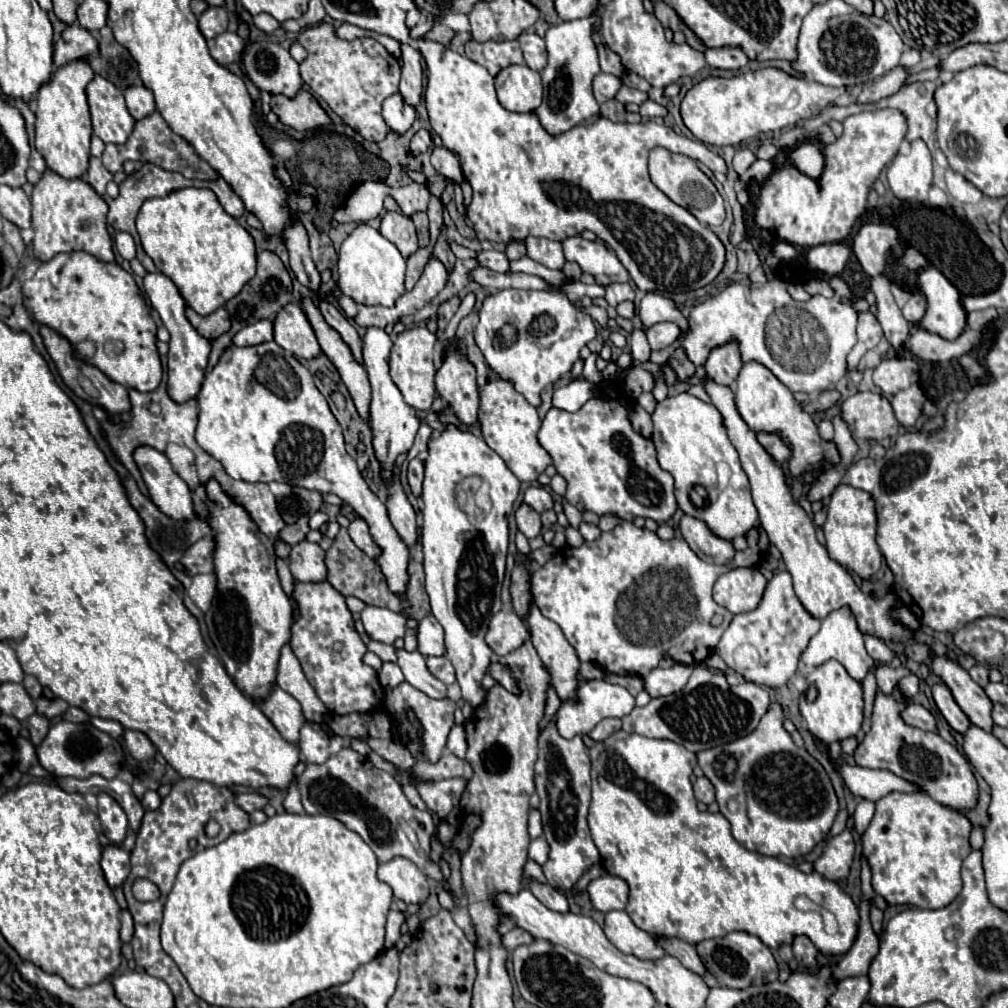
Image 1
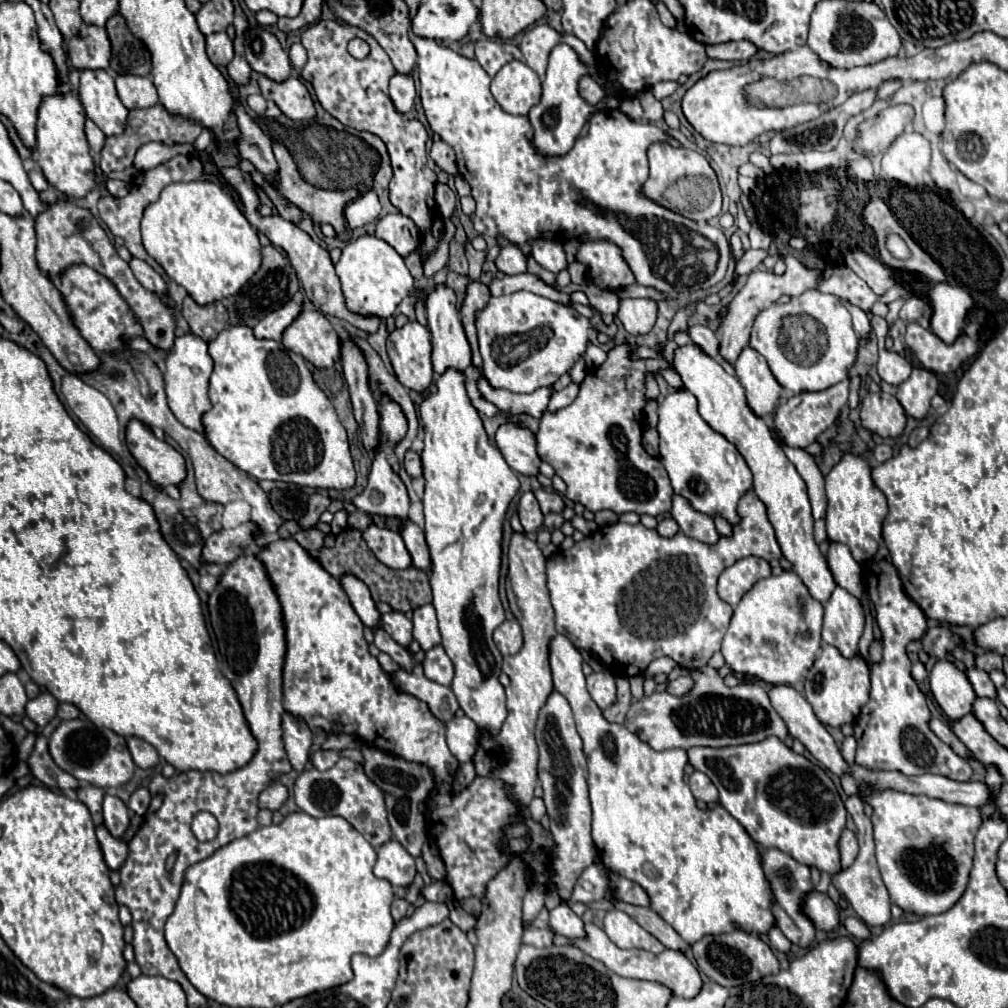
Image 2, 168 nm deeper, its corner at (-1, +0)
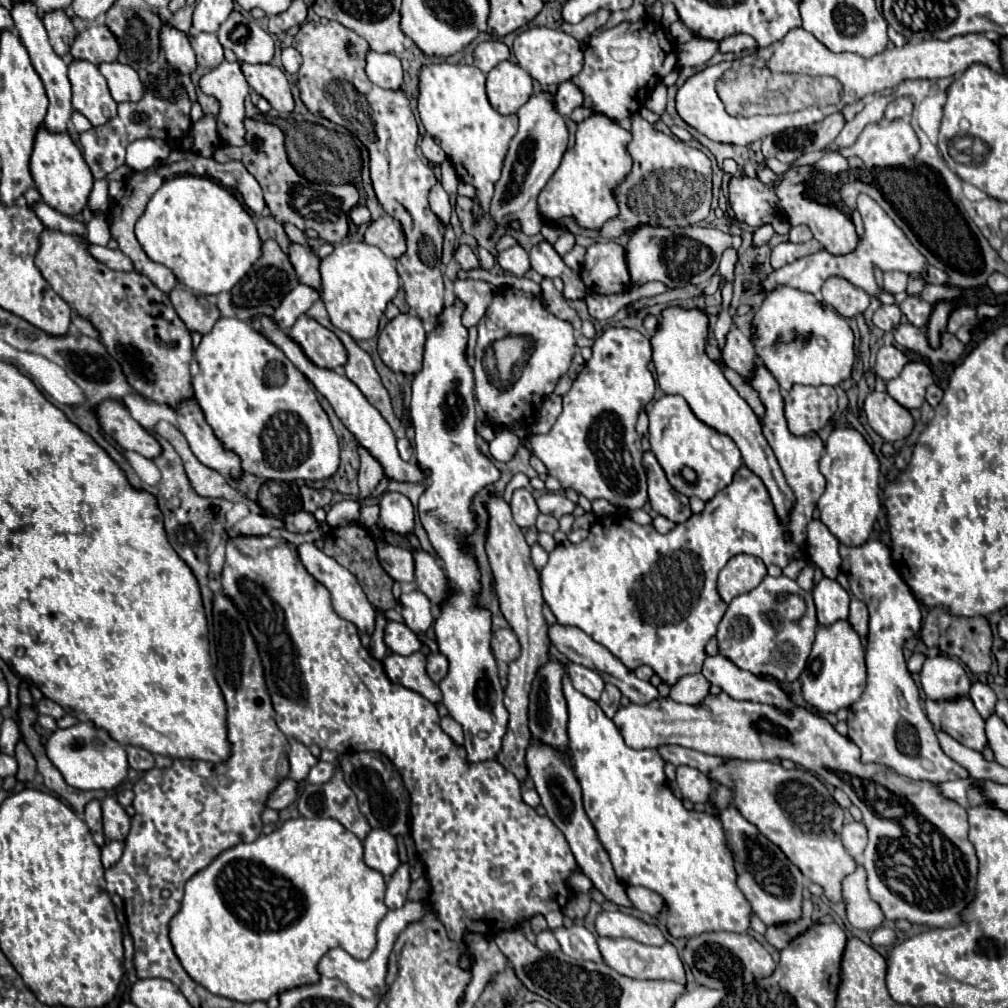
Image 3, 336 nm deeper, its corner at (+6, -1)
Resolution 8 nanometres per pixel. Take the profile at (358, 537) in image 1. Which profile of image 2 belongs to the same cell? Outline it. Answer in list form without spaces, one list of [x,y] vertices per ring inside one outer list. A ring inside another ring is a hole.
[[[371,524],[363,532],[363,538],[369,544],[369,548],[373,550],[373,554],[385,566],[389,566],[393,570],[405,570],[405,568],[409,568],[413,564],[399,532],[393,532],[393,530],[379,528],[379,526]]]

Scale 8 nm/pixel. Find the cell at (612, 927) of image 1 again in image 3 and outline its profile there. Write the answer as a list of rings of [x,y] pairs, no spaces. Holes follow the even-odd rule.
[[[602,911],[596,917],[596,931],[600,937],[628,937],[644,945],[664,945],[666,939],[656,925],[648,925],[624,911]]]

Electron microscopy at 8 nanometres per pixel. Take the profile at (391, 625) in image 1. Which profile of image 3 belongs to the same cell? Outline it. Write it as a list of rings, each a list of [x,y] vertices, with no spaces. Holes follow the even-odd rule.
[[[386,621],[384,643],[392,653],[398,653],[398,655],[412,655],[420,651],[420,645],[422,645],[418,637],[404,623],[398,623],[398,621]]]

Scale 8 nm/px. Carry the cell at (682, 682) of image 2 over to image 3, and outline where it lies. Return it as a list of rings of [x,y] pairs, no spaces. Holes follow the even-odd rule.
[[[684,675],[670,687],[670,699],[676,699],[678,703],[700,703],[704,695],[708,695],[710,683],[704,679],[704,675]]]

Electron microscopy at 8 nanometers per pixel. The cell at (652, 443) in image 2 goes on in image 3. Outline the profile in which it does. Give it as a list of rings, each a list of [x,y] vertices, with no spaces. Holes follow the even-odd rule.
[[[646,451],[642,457],[644,469],[648,473],[648,495],[650,495],[650,505],[656,513],[664,515],[666,519],[674,523],[684,523],[692,517],[690,501],[688,497],[680,495],[666,479],[662,467],[658,465],[656,457],[652,451]]]

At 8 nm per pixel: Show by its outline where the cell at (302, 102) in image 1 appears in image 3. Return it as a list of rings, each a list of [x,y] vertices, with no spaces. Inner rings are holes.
[[[242,63],[242,73],[260,97],[264,97],[278,113],[294,111],[294,97],[286,75],[274,65],[248,65]]]

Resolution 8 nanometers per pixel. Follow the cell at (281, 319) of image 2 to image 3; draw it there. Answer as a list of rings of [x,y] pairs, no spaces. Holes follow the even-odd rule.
[[[300,283],[282,299],[282,303],[276,307],[272,319],[282,331],[288,331],[294,325],[294,321],[300,315],[304,315],[312,307],[312,303],[318,299],[320,299],[318,291],[312,291],[312,287]]]

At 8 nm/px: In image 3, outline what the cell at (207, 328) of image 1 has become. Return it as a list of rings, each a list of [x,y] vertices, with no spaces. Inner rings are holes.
[[[180,287],[172,289],[170,301],[188,331],[198,331],[200,335],[206,335],[214,327],[214,323],[220,319],[220,311],[214,299],[196,295],[192,291],[186,291]]]

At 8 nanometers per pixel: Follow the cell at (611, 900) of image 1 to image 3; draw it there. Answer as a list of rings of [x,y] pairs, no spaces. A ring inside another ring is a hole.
[[[626,887],[626,893],[628,893],[628,899],[632,901],[632,905],[638,911],[648,913],[652,917],[656,917],[660,913],[662,905],[664,905],[662,899],[654,891],[650,891],[646,887]]]

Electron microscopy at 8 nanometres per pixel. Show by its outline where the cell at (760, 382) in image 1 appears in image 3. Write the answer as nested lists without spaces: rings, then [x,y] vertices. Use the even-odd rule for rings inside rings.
[[[732,327],[728,337],[726,337],[726,347],[724,347],[724,363],[734,369],[738,375],[752,379],[754,369],[756,369],[756,351],[752,347],[752,341],[746,333],[742,333],[738,327]]]

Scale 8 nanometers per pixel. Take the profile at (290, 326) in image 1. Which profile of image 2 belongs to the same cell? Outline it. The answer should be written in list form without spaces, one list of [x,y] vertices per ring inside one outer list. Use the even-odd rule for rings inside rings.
[[[303,310],[283,332],[283,344],[317,368],[331,368],[341,350],[339,332],[319,310]]]

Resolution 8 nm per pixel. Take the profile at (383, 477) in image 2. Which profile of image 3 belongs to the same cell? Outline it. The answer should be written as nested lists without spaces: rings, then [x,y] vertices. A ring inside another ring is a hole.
[[[384,493],[378,501],[380,521],[394,533],[410,533],[414,529],[414,507],[402,493]]]

